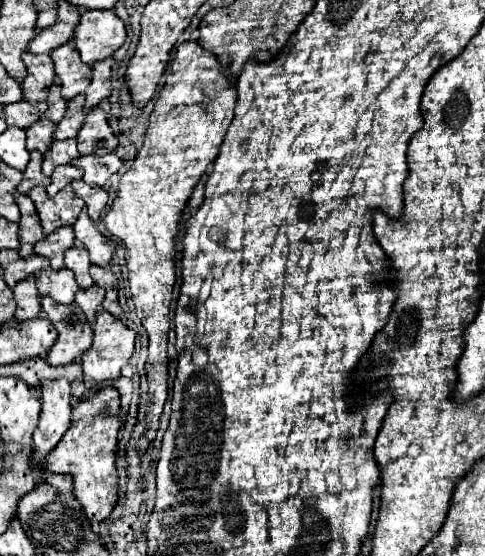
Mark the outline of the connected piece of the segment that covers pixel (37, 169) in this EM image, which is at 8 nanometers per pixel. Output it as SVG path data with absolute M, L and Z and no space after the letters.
M33 151L33 153L31 153L31 159L29 159L29 163L27 163L27 169L23 171L23 181L17 185L17 191L19 191L19 193L27 193L27 191L29 191L31 187L35 187L35 185L47 187L49 177L43 175L43 171L41 171L41 161L43 161L43 155L41 155L39 151Z

